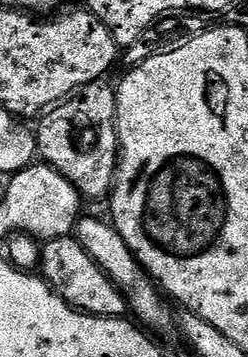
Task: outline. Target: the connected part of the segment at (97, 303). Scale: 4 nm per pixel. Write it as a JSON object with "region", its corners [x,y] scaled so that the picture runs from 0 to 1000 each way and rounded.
{"region":[[[306,664],[210,669],[165,695],[165,779],[250,832],[302,871],[339,871],[351,882],[407,882],[435,894],[504,885],[516,852],[492,812],[444,782],[444,770],[323,686]]]}

